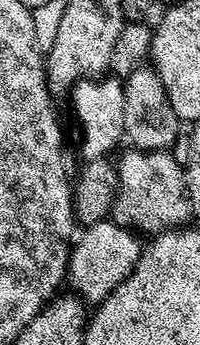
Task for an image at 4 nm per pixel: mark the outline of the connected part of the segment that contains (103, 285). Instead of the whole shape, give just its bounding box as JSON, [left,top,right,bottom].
[66,218,144,304]

